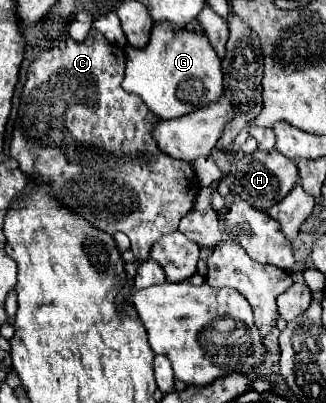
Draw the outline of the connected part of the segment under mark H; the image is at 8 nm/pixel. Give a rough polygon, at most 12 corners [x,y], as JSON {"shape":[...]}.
{"shape":[[279,150],[235,160],[235,192],[257,210],[281,202],[299,180]]}

